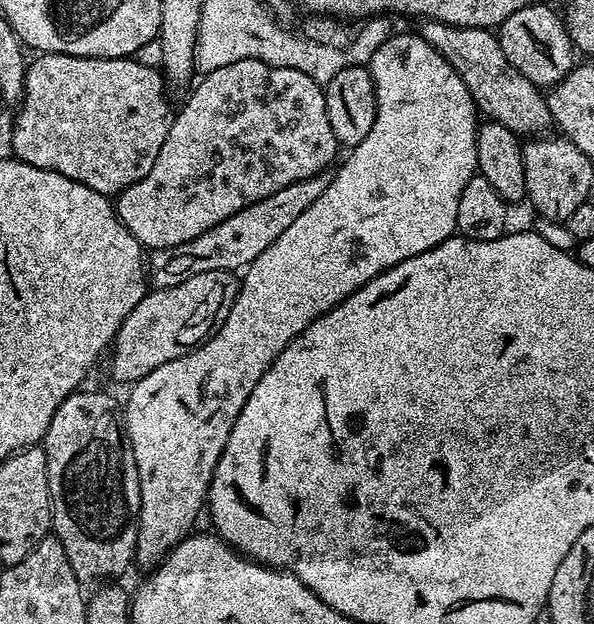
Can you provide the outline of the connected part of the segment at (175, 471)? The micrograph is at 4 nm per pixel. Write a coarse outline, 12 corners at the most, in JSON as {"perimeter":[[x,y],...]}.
{"perimeter":[[426,39],[216,334],[135,382],[135,564],[193,532],[272,360],[457,232],[478,110]]}

